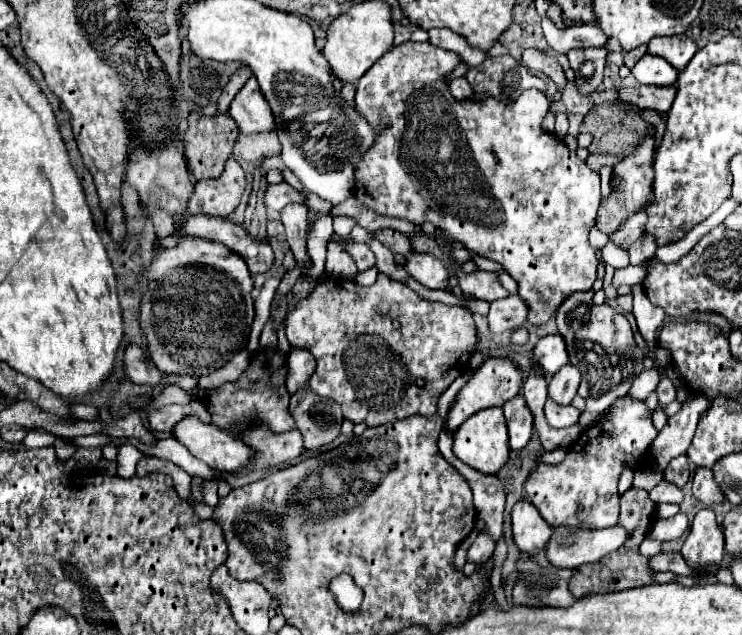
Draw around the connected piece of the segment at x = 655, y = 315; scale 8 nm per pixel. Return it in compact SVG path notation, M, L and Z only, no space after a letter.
M632 287L632 295L634 295L634 311L632 311L632 313L634 313L634 317L636 317L638 331L642 333L644 341L646 341L648 347L650 347L650 352L646 356L654 361L656 367L660 367L658 361L654 359L654 355L652 355L652 349L656 347L656 329L662 327L666 313L664 313L662 307L652 305L652 303L648 301L648 297L644 295L644 289L642 289L642 287Z

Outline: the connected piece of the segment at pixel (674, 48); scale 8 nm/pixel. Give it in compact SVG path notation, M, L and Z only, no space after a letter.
M686 33L670 35L670 37L654 37L648 43L650 55L658 55L658 57L666 59L678 71L686 69L688 61L696 55L696 51L698 51L696 43Z

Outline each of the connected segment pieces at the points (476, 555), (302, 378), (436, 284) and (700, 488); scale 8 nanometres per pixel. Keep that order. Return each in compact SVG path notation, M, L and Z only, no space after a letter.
M478 533L478 537L474 539L474 543L470 545L466 559L474 565L480 565L482 561L486 561L490 555L494 553L494 541L490 537L486 537L484 533Z
M290 349L288 357L288 377L286 377L286 389L288 393L296 393L296 389L304 387L310 379L310 375L316 369L314 357L306 349Z
M414 251L408 257L406 267L412 273L412 277L428 289L446 289L448 287L448 273L446 273L444 265L430 255L420 255Z
M698 467L696 475L694 475L694 485L692 485L692 493L694 497L708 505L708 507L714 507L714 505L724 505L726 497L724 493L720 491L720 487L716 485L714 477L712 477L712 471L710 469L704 469L704 467Z

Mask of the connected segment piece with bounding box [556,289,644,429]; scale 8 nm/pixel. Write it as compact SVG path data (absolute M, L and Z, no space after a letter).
M594 289L576 291L568 295L556 311L558 333L566 341L570 363L582 373L578 395L586 399L586 411L580 415L578 423L584 429L600 421L602 411L626 395L632 381L644 371L644 351L638 349L628 319L606 303L596 305L592 297Z

